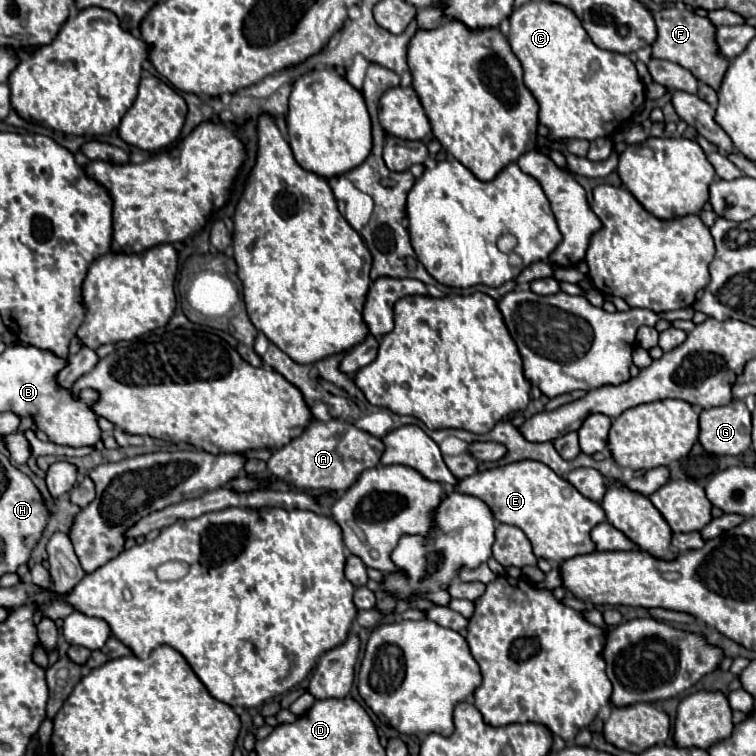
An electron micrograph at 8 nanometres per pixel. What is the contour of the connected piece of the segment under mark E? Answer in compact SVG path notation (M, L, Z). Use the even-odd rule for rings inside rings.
M519 460L485 472L475 472L459 480L453 488L455 492L481 498L493 512L495 520L521 528L533 544L533 554L553 564L561 564L579 554L591 554L595 544L589 532L605 520L601 504L579 494L575 486L537 460Z

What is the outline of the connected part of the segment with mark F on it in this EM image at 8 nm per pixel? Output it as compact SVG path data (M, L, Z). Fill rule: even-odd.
M671 6L671 8L663 8L655 14L655 24L657 24L657 40L651 46L651 50L653 50L651 56L681 64L683 68L691 70L691 74L695 74L695 78L699 82L705 82L711 88L719 90L721 80L727 72L729 60L723 58L719 52L719 46L715 40L717 28L711 24L711 20L707 16L699 16L693 10Z

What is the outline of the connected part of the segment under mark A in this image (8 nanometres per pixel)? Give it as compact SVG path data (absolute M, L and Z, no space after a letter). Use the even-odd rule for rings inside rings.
M331 418L329 422L313 420L301 436L293 438L287 446L271 454L267 468L273 472L273 476L293 484L299 490L345 492L365 470L379 466L383 450L385 446L379 438L363 432L353 422L337 418Z

